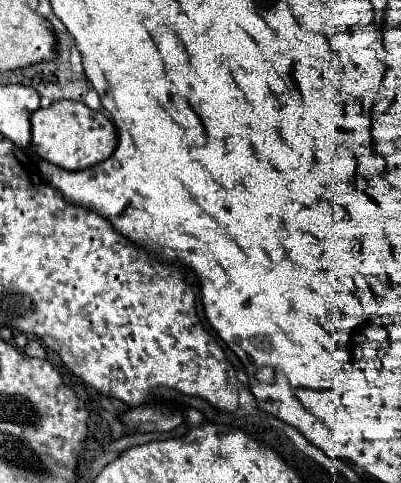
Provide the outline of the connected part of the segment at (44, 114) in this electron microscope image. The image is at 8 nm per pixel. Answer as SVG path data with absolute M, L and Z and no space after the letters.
M55 101L47 109L37 109L31 115L31 129L33 153L69 171L79 171L105 161L117 145L117 131L113 121L107 119L101 111L91 111L85 103L79 101Z

